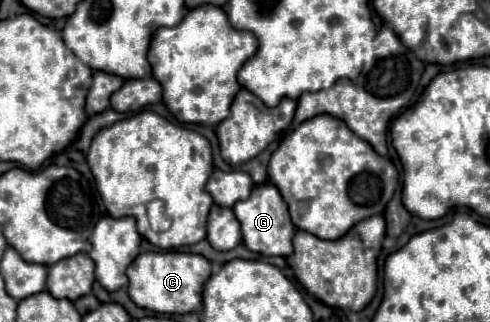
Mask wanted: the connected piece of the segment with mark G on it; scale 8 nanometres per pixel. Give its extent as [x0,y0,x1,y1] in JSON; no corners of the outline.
[233,183,295,257]

